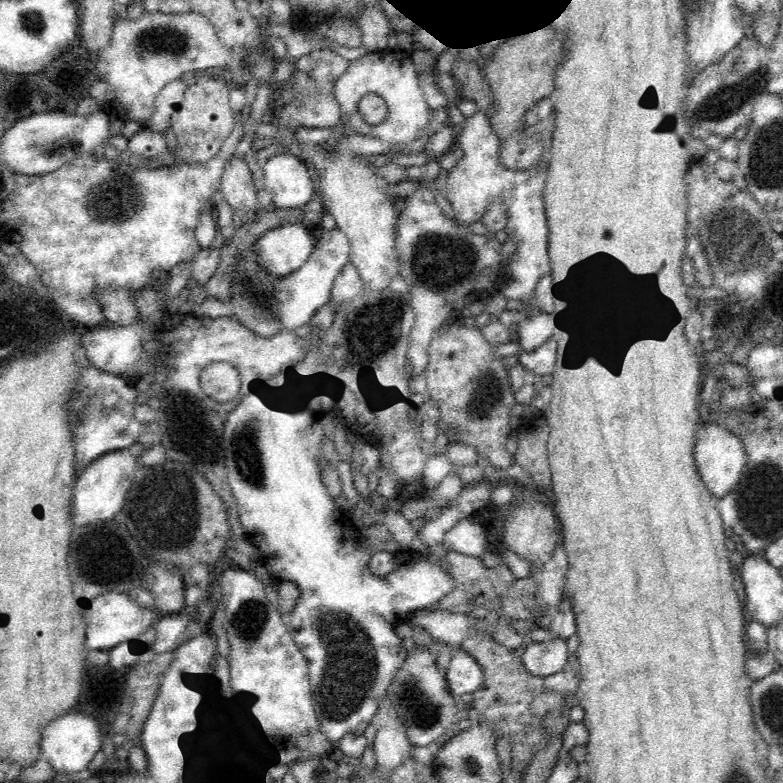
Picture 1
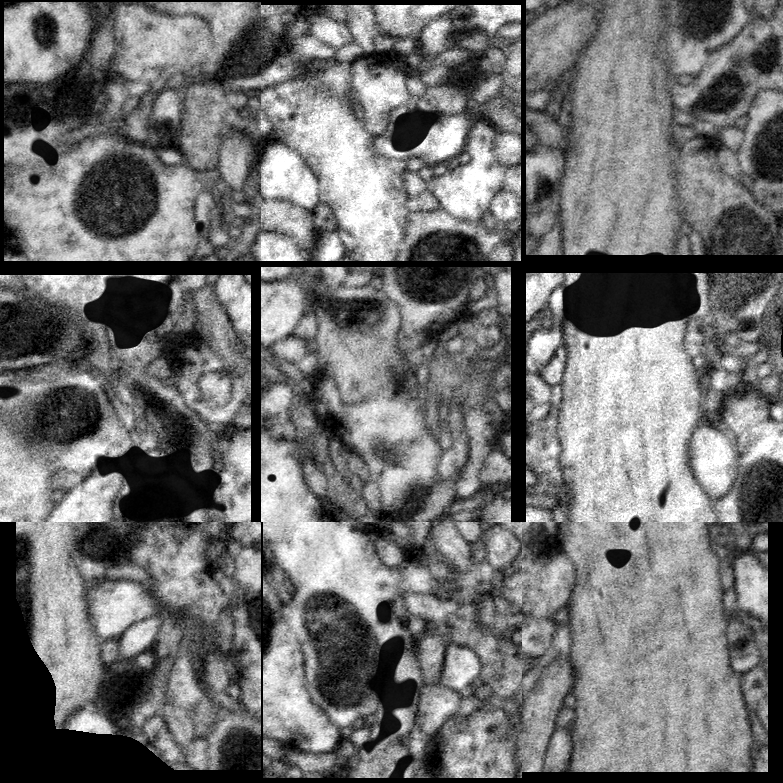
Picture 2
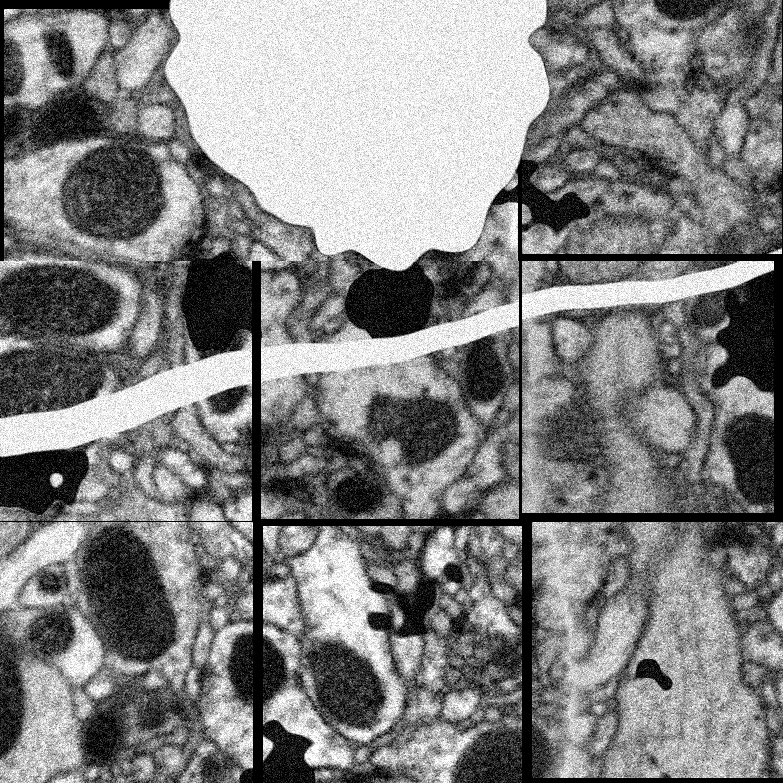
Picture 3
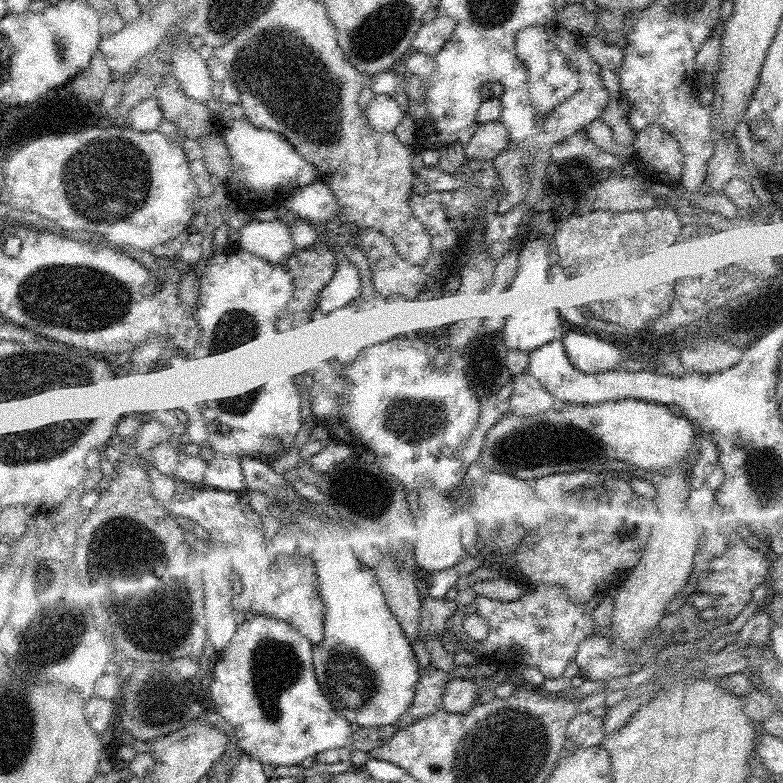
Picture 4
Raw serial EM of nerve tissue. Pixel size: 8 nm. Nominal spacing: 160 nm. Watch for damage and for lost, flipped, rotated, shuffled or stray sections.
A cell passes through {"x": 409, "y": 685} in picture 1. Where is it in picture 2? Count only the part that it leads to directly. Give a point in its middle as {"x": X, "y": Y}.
{"x": 436, "y": 704}

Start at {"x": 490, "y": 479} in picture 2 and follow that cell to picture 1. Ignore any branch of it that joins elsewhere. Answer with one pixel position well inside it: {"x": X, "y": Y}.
{"x": 471, "y": 385}

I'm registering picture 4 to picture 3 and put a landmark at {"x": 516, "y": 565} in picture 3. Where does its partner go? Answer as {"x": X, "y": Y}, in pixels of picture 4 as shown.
{"x": 520, "y": 555}

